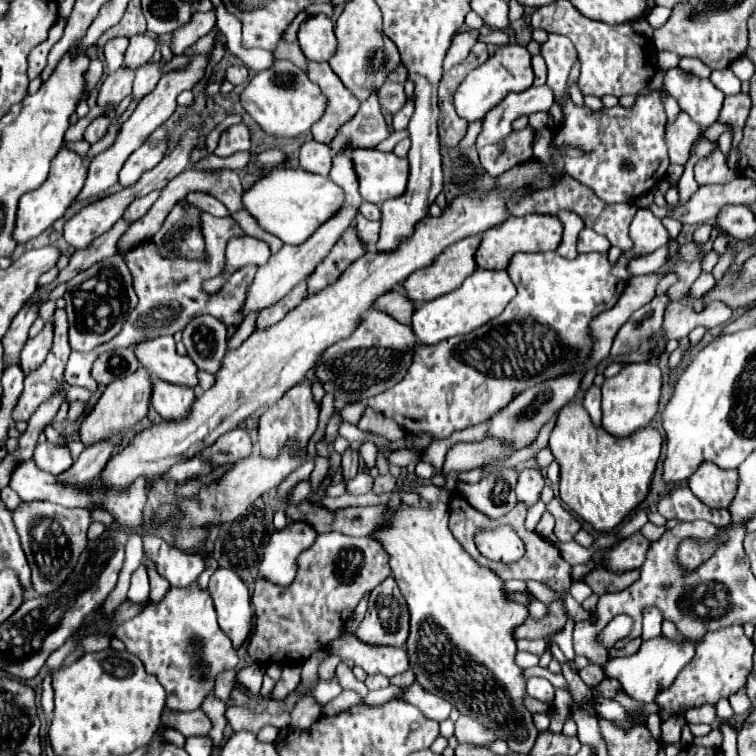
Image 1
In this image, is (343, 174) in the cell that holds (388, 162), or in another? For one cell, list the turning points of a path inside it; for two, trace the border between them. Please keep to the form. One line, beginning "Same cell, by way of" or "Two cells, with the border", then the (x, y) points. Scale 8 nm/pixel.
Two cells, with the border (349, 154), (357, 180), (359, 181), (358, 191), (364, 201)

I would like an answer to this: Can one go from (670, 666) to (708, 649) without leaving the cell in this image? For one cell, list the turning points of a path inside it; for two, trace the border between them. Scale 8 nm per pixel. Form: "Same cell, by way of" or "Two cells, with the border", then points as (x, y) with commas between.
Two cells, with the border (656, 703), (657, 696), (664, 689), (670, 688), (679, 672), (682, 672), (682, 669), (690, 663), (691, 658), (695, 655), (695, 647)

